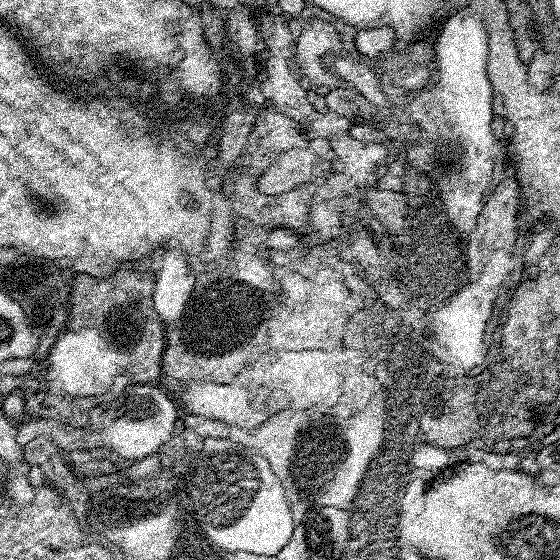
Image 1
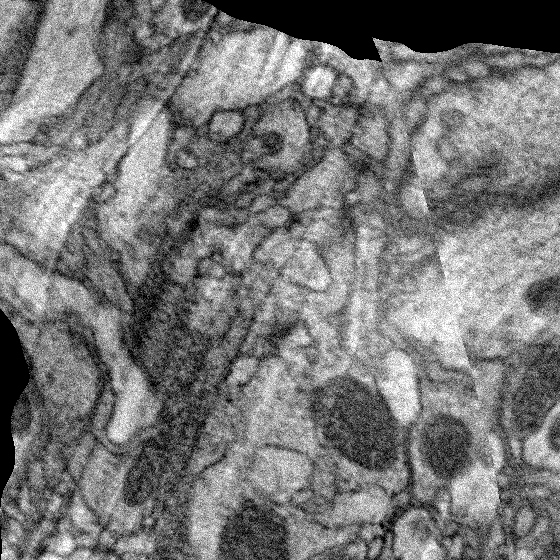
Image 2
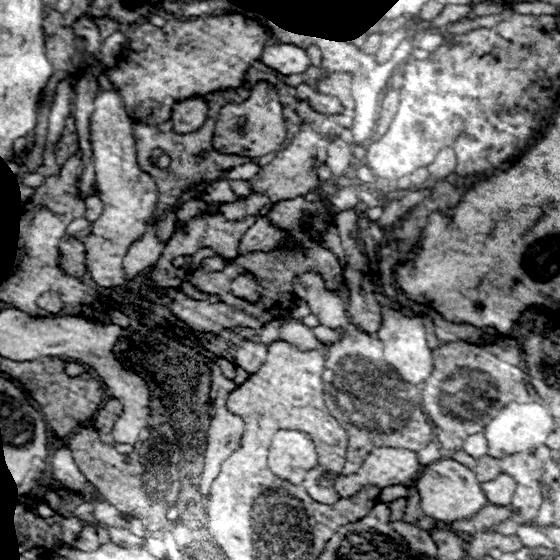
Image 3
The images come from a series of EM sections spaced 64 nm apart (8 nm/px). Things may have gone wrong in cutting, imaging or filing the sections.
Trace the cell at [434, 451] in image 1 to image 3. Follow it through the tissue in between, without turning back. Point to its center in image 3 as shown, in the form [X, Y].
[183, 536]

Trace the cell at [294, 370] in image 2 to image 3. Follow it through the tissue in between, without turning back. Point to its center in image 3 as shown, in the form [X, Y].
[303, 338]

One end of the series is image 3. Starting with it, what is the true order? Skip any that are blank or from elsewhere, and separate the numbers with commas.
3, 2, 1

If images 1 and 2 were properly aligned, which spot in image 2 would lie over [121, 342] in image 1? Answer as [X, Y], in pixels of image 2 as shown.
[448, 464]

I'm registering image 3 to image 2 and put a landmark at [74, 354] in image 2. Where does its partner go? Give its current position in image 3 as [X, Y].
[67, 374]

